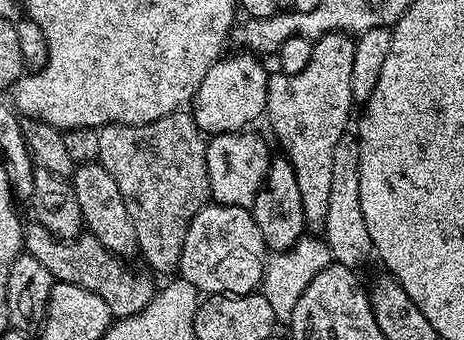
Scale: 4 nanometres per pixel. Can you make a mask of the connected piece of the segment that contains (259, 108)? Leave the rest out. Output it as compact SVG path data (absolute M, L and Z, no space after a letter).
M238 53L218 59L204 73L204 81L200 81L200 89L188 104L196 125L207 136L213 137L245 131L259 118L266 114L266 94L268 93L268 71L262 68L263 60L253 53Z

